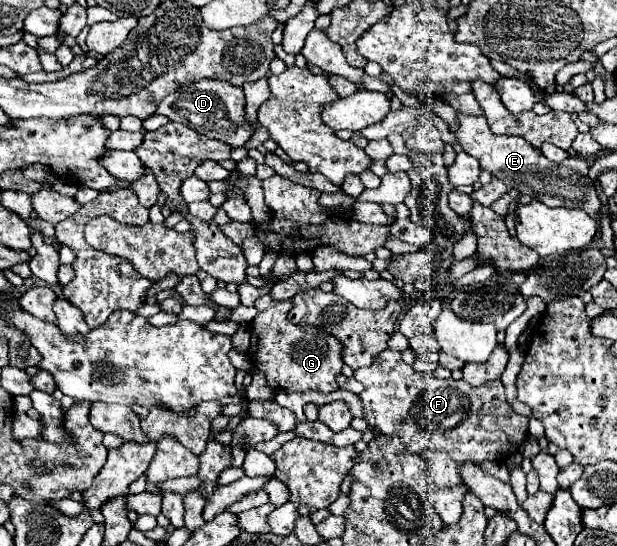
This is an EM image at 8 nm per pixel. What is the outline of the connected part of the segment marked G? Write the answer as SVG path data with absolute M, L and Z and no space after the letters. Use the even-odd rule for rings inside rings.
M262 295L256 299L258 315L254 325L250 325L250 349L248 357L252 365L262 371L272 389L290 389L296 393L304 391L320 391L332 393L338 389L336 375L342 371L342 343L322 329L312 325L294 325L288 321L288 313L292 309L292 299L276 301L270 295Z

